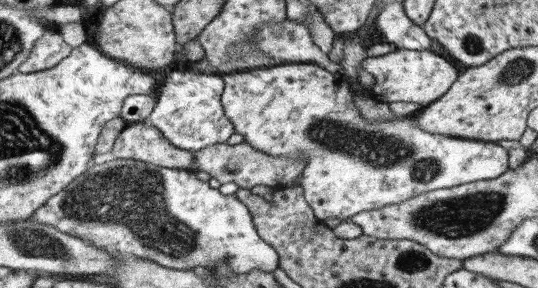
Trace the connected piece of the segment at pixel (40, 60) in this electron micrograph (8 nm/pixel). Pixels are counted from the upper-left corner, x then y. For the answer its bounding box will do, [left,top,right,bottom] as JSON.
[16,29,72,73]

